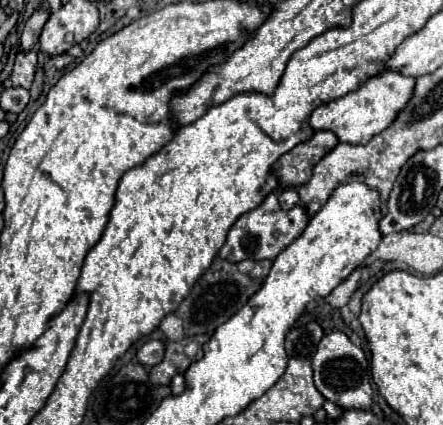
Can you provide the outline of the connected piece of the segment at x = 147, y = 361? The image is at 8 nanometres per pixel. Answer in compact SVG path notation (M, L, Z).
M147 341L139 351L137 351L137 359L141 365L147 365L147 367L153 367L157 365L159 361L163 361L163 355L165 355L165 345L163 341Z

